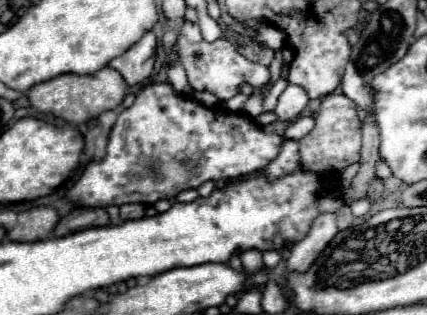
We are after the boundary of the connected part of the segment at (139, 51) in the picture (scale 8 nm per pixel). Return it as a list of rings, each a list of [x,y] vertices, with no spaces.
[[[146,32],[138,44],[128,48],[122,56],[114,58],[110,66],[122,74],[126,84],[130,86],[140,84],[152,74],[156,62],[156,50],[158,50],[158,42],[154,32]]]

